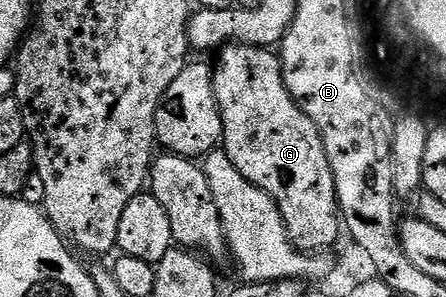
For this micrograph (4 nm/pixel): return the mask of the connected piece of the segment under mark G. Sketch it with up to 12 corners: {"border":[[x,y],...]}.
{"border":[[270,49],[213,62],[221,148],[297,250],[341,234],[333,168]]}

